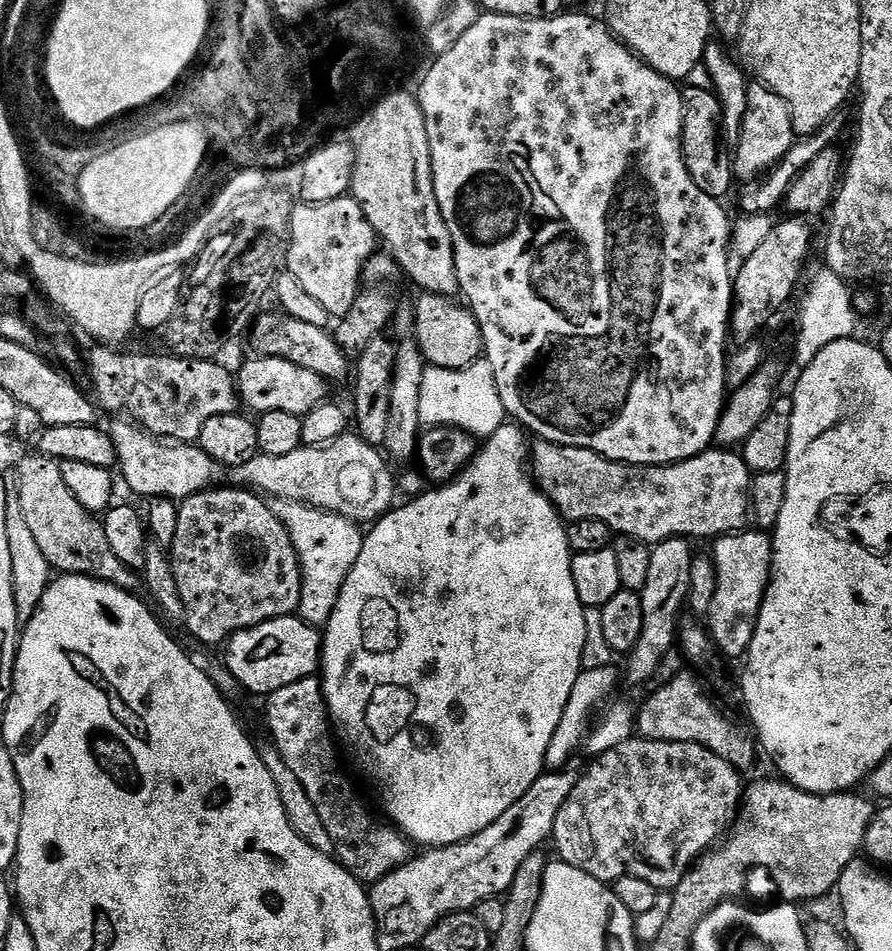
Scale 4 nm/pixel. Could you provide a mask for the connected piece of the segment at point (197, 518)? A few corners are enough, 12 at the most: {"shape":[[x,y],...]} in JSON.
{"shape":[[196,492],[170,549],[183,627],[223,645],[300,607],[287,523]]}

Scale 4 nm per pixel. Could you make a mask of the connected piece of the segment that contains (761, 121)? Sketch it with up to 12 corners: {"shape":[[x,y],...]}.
{"shape":[[749,83],[735,179],[759,181],[797,139],[782,94]]}

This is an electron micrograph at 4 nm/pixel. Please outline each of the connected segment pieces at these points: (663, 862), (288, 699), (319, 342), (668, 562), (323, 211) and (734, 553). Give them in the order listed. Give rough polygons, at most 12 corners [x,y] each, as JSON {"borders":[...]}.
{"borders":[[[697,744],[597,755],[552,827],[595,880],[676,888],[741,773]],[[323,683],[271,692],[271,743],[347,872],[371,886],[412,859],[336,757]],[[265,311],[251,329],[259,355],[286,358],[329,382],[350,358],[327,327]],[[651,545],[642,638],[623,683],[647,685],[677,643],[690,590],[691,546]],[[351,194],[297,203],[286,270],[345,316],[377,255]],[[764,530],[719,537],[706,627],[747,657],[772,579]]]}

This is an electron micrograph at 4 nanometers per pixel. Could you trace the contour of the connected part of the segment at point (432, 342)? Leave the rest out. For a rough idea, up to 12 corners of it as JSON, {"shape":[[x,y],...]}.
{"shape":[[426,292],[414,303],[425,365],[462,370],[481,359],[471,308]]}

